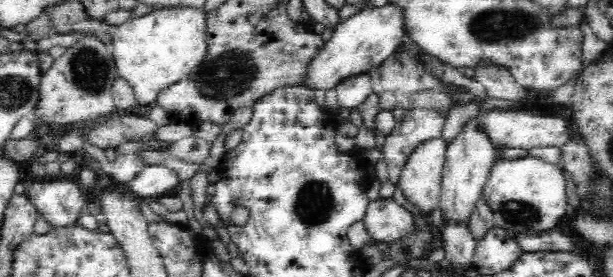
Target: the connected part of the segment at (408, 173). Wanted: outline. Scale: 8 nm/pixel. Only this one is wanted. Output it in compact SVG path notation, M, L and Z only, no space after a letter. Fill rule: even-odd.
M441 135L421 141L408 157L399 178L406 199L428 214L440 205L446 148L446 139Z

